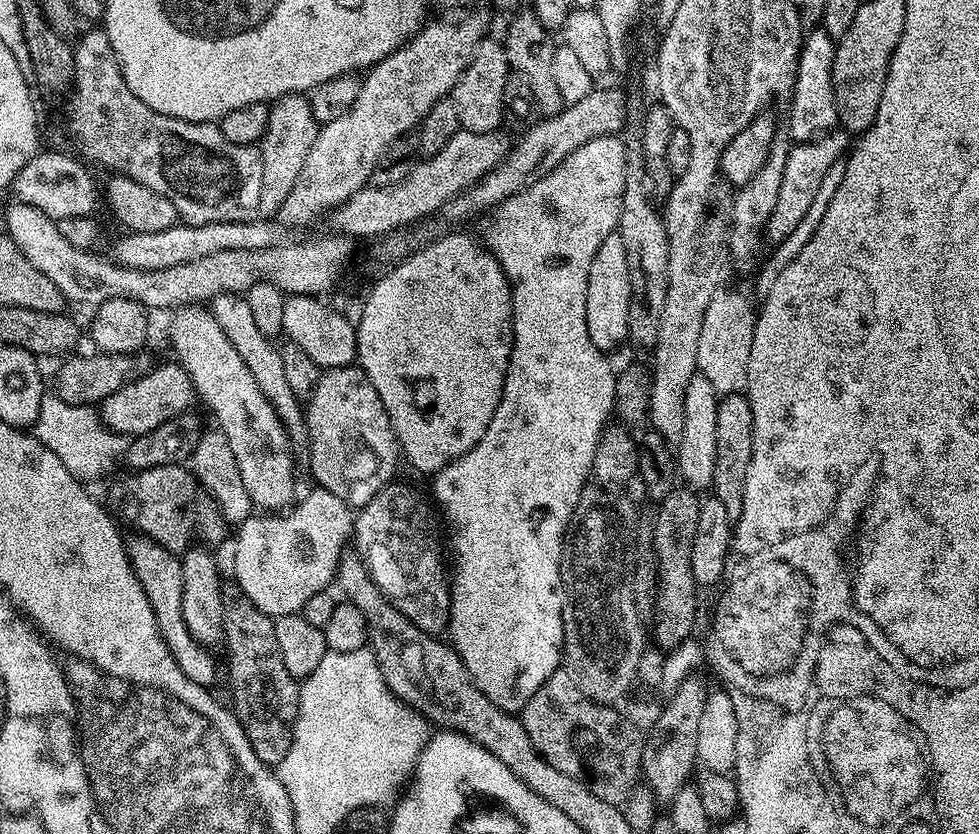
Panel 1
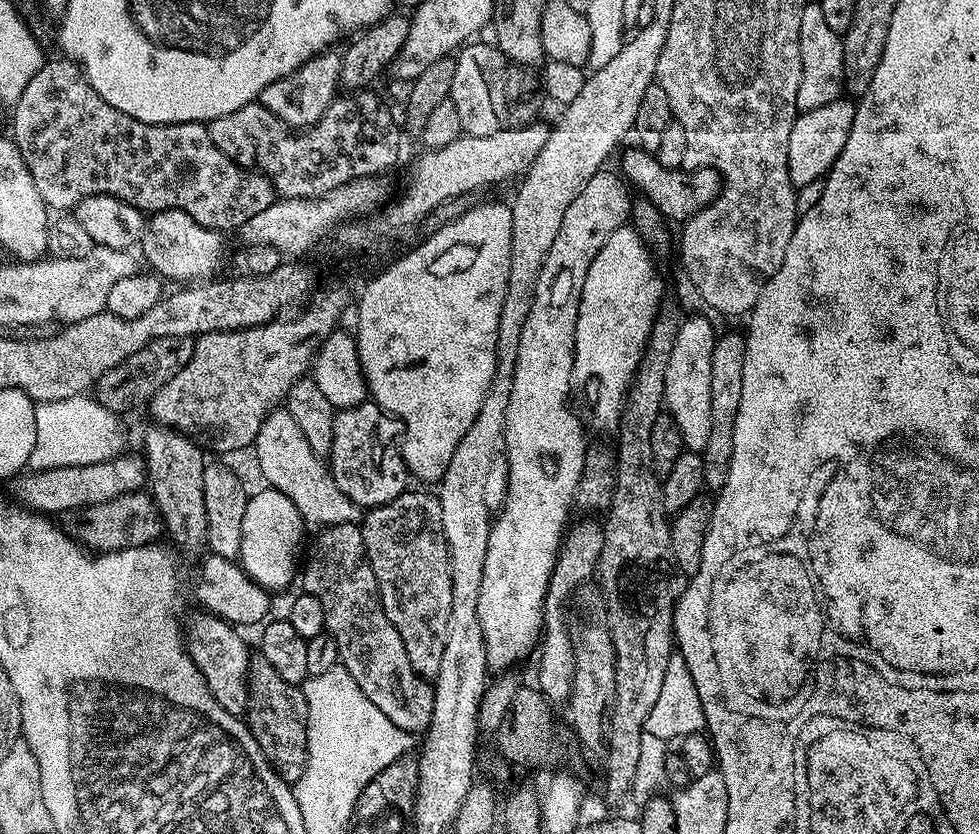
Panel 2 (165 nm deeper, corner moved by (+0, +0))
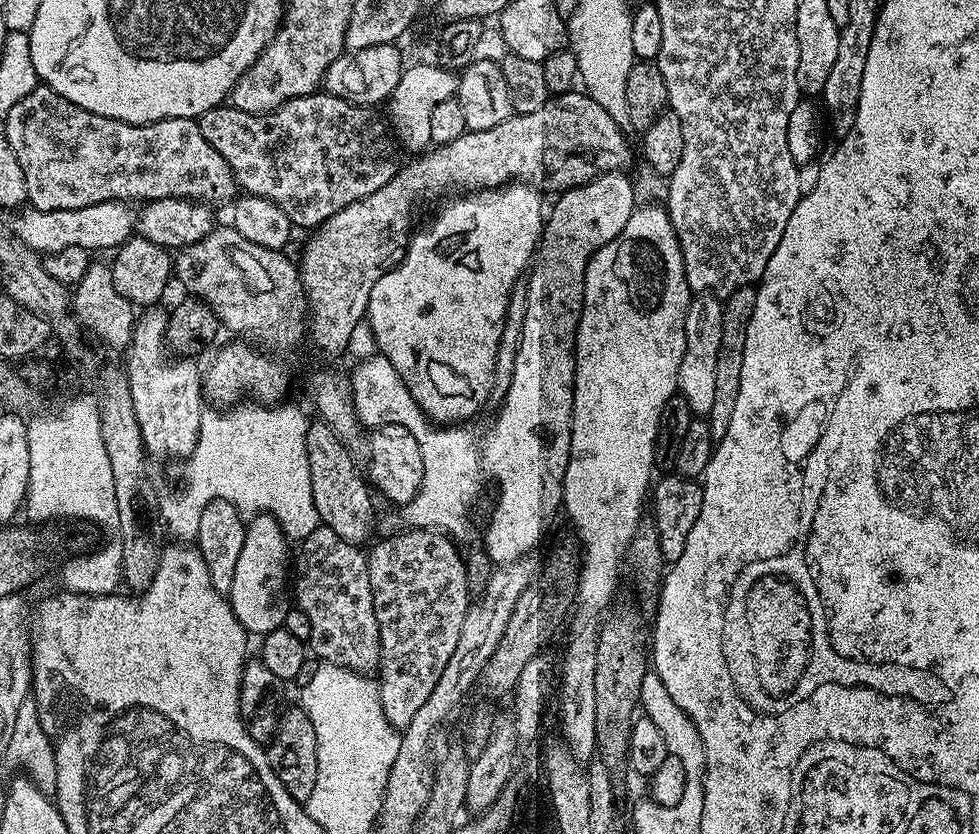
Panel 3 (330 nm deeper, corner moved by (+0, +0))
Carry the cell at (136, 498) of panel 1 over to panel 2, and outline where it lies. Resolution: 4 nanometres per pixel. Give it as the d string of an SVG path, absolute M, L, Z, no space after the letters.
M144 490L122 494L97 505L71 509L63 513L62 527L81 548L92 554L156 544L162 536L160 511L156 501Z

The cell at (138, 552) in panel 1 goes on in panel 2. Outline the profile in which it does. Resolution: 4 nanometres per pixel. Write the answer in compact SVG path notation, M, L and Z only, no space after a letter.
M204 610L192 612L182 624L182 635L194 666L206 678L210 694L226 710L226 714L243 717L248 711L248 644L240 637L241 629L237 625Z

